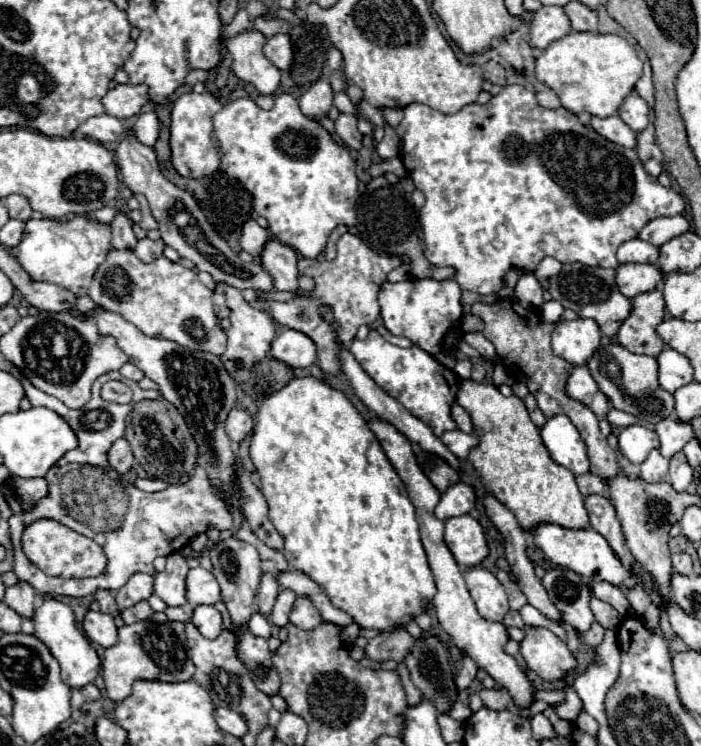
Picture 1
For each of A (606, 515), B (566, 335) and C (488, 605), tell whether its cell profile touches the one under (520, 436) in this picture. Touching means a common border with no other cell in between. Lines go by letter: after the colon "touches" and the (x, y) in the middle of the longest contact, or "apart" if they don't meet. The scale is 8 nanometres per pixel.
A: touches (587, 512)
B: apart
C: apart

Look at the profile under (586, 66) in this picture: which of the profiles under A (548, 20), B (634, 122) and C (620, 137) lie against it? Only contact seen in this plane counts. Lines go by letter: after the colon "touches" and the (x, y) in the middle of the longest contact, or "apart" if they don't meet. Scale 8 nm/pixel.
A: touches (556, 39)
B: touches (624, 99)
C: touches (604, 117)

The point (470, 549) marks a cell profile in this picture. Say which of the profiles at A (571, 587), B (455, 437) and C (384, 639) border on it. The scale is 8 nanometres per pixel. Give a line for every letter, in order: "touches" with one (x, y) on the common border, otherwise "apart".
A: apart
B: apart
C: apart

